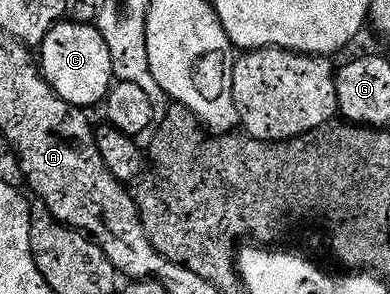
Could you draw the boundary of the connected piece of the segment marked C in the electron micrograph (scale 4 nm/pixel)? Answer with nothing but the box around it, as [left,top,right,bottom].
[37,20,114,108]

